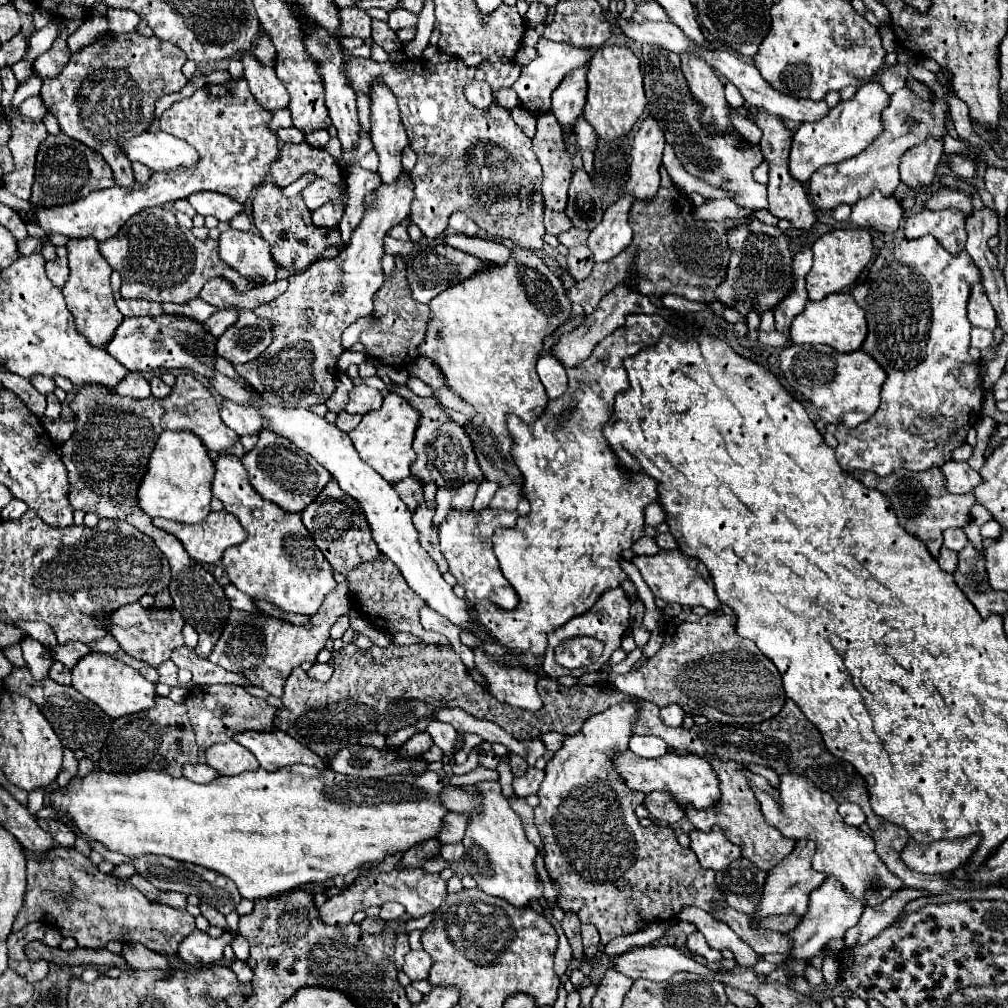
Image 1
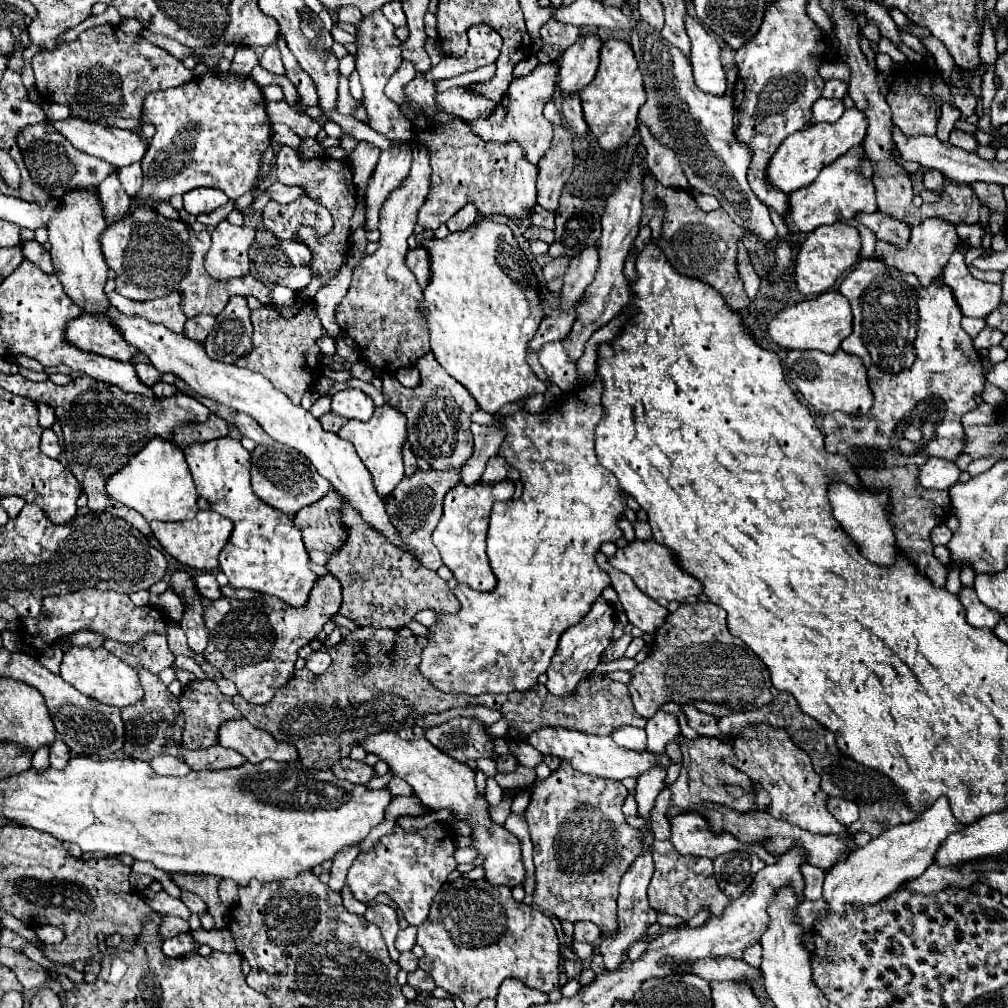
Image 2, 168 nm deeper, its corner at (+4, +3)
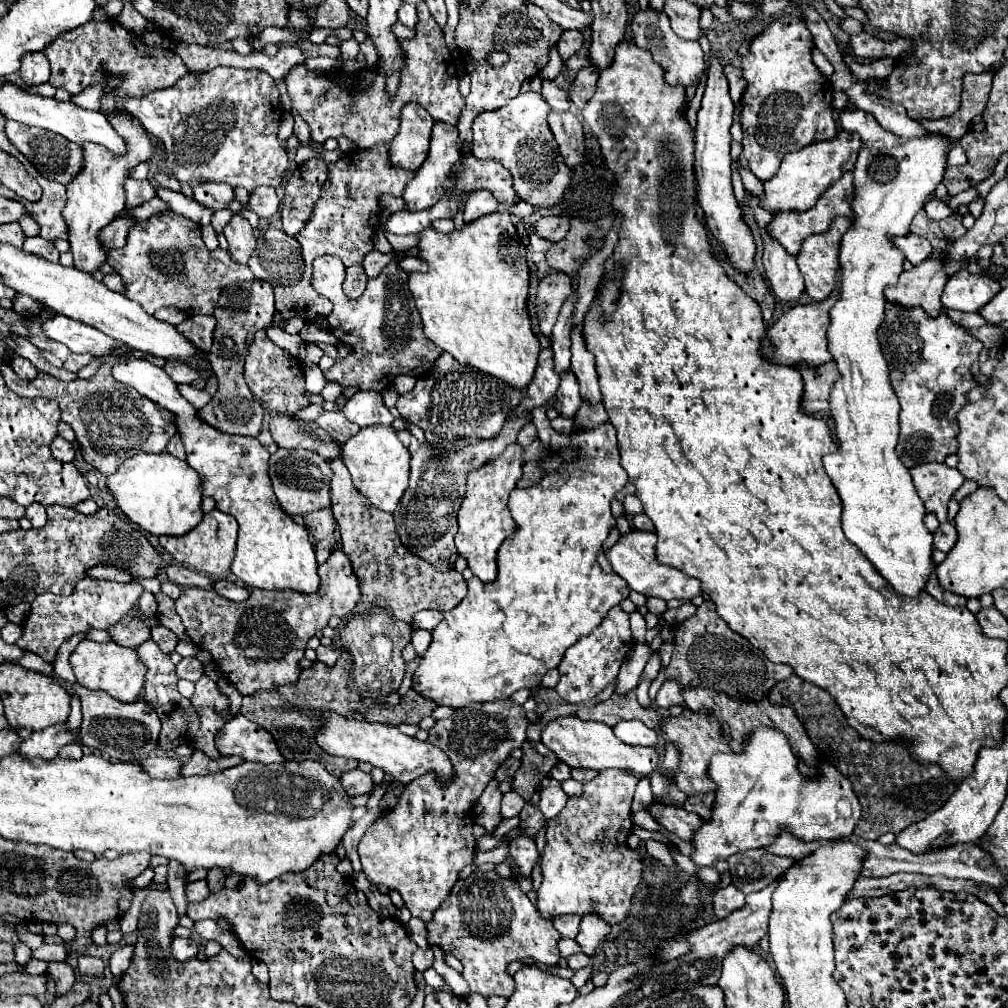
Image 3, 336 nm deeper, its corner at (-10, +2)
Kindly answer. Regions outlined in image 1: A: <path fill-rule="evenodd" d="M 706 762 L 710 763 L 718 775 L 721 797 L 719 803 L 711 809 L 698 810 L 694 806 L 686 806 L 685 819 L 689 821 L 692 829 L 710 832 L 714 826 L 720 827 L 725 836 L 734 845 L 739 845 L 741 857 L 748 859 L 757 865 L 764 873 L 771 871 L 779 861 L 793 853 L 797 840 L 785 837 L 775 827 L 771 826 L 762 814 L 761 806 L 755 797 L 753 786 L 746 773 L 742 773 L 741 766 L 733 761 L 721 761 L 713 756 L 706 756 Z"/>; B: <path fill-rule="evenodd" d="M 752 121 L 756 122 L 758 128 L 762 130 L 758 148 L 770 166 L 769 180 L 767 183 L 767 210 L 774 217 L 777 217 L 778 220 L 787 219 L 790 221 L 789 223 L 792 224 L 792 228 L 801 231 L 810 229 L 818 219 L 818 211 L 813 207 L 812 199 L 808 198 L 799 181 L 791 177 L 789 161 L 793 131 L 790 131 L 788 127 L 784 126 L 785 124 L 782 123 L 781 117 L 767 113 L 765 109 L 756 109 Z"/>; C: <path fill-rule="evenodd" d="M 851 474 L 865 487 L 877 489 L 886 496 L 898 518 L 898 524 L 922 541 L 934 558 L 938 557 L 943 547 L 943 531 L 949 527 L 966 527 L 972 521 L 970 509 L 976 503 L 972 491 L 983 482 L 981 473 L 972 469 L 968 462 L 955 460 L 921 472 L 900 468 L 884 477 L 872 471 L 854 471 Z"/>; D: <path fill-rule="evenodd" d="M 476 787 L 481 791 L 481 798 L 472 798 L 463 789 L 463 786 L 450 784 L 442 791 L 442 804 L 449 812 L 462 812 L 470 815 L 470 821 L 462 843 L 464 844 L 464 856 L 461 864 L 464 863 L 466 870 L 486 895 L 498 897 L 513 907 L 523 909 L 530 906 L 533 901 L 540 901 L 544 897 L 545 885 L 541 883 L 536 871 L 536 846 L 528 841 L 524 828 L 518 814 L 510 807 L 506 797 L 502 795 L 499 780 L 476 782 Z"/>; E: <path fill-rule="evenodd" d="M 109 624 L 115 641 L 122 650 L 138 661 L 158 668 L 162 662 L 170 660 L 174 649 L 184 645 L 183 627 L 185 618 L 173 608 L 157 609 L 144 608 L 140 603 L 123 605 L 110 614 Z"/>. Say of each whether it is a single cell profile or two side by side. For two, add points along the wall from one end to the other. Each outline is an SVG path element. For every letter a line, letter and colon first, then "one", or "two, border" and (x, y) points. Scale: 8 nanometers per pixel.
A: one
B: one
C: two, border (941, 466), (945, 486), (951, 492), (971, 494)
D: one
E: one

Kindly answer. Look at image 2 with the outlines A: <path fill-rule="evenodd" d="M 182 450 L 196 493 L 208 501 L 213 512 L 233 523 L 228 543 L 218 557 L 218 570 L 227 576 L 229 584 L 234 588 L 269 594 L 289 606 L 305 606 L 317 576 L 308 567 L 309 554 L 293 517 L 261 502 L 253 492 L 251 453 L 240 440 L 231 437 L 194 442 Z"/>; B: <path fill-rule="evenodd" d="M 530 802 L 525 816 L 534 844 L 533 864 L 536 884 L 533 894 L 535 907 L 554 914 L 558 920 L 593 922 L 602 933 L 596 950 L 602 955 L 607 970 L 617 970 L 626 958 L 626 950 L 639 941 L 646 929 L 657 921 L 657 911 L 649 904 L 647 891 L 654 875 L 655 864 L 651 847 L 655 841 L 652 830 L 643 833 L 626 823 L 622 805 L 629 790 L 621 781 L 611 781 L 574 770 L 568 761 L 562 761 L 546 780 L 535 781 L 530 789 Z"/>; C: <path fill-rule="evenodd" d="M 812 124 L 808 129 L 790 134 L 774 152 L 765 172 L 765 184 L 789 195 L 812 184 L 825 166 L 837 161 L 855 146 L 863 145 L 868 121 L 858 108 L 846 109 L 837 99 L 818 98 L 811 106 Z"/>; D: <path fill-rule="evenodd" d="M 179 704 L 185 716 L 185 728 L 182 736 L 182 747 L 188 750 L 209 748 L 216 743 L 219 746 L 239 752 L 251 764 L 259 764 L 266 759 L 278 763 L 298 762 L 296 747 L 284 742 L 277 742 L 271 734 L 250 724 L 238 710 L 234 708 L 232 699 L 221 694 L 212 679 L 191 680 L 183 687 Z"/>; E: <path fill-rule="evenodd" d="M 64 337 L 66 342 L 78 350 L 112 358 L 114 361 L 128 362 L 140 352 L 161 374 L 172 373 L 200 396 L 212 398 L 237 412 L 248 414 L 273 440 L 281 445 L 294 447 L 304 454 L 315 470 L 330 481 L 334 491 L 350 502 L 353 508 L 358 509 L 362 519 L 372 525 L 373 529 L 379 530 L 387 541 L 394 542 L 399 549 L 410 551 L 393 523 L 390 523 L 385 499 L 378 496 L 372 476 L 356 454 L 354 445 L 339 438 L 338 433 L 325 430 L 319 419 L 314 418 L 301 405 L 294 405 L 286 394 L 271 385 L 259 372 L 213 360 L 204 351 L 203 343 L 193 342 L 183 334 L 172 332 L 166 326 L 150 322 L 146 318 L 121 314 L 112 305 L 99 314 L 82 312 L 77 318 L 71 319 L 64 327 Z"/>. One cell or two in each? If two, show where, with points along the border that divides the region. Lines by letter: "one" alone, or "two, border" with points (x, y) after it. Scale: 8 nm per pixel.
A: one
B: two, border (644, 834), (640, 840), (641, 851), (618, 884), (617, 927), (611, 934), (602, 936)
C: two, border (847, 109), (835, 121), (812, 123)
D: two, border (242, 718), (226, 719), (217, 728), (217, 742)
E: two, border (97, 315), (103, 317), (116, 328), (121, 337), (137, 352)

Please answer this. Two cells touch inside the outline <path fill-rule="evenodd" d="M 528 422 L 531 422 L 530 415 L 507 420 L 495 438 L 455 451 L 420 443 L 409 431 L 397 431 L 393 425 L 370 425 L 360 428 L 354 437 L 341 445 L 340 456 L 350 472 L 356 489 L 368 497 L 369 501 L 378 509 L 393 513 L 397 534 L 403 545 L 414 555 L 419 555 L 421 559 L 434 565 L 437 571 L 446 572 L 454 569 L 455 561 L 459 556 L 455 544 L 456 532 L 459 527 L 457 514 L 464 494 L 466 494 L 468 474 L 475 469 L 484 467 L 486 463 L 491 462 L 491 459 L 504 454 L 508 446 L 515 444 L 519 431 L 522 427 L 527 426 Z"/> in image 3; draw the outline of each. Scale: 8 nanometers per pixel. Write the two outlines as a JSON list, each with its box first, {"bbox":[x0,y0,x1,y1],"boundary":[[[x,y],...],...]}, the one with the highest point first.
[{"bbox":[393,415,531,572],"boundary":[[[530,415],[507,420],[495,438],[455,451],[420,443],[409,431],[397,431],[400,441],[410,452],[411,469],[409,486],[393,515],[397,534],[411,553],[434,565],[437,571],[446,572],[454,569],[455,561],[459,556],[455,544],[459,527],[457,514],[466,494],[468,474],[484,467],[486,463],[491,462],[491,459],[504,454],[508,446],[515,444],[519,431],[527,426],[528,422],[531,422]]]},{"bbox":[341,424,411,513],"boundary":[[[376,424],[360,428],[354,437],[351,437],[341,445],[341,458],[350,472],[353,485],[362,495],[368,497],[369,501],[382,511],[393,513],[398,508],[398,502],[409,486],[411,456],[408,448],[402,444],[393,425]]]}]

